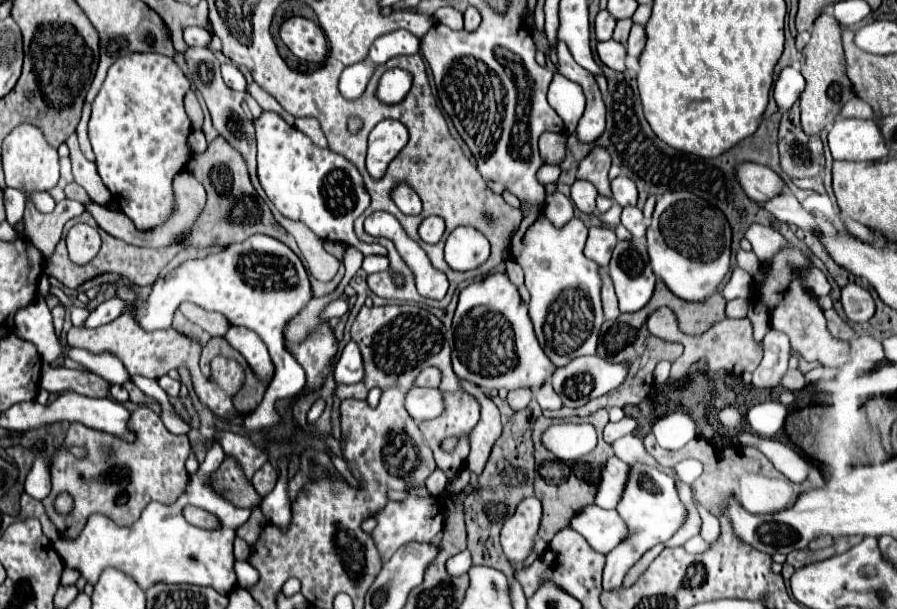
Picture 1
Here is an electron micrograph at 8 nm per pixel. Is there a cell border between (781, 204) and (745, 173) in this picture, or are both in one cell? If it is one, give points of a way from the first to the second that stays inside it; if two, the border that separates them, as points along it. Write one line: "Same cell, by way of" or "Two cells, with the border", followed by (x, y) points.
Two cells, with the border (756, 201), (768, 200), (768, 197), (776, 196), (776, 193), (781, 193), (786, 190)

